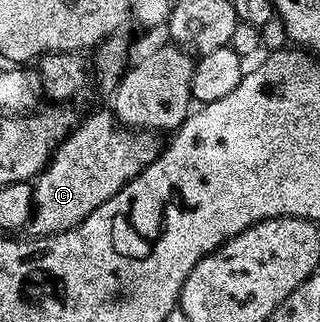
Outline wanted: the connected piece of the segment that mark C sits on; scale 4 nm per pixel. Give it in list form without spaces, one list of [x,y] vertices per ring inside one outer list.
[[[93,111],[78,127],[76,124],[37,176],[33,183],[33,217],[27,224],[30,236],[63,233],[79,225],[161,154],[163,143],[154,132],[118,129],[114,116],[105,111]]]

